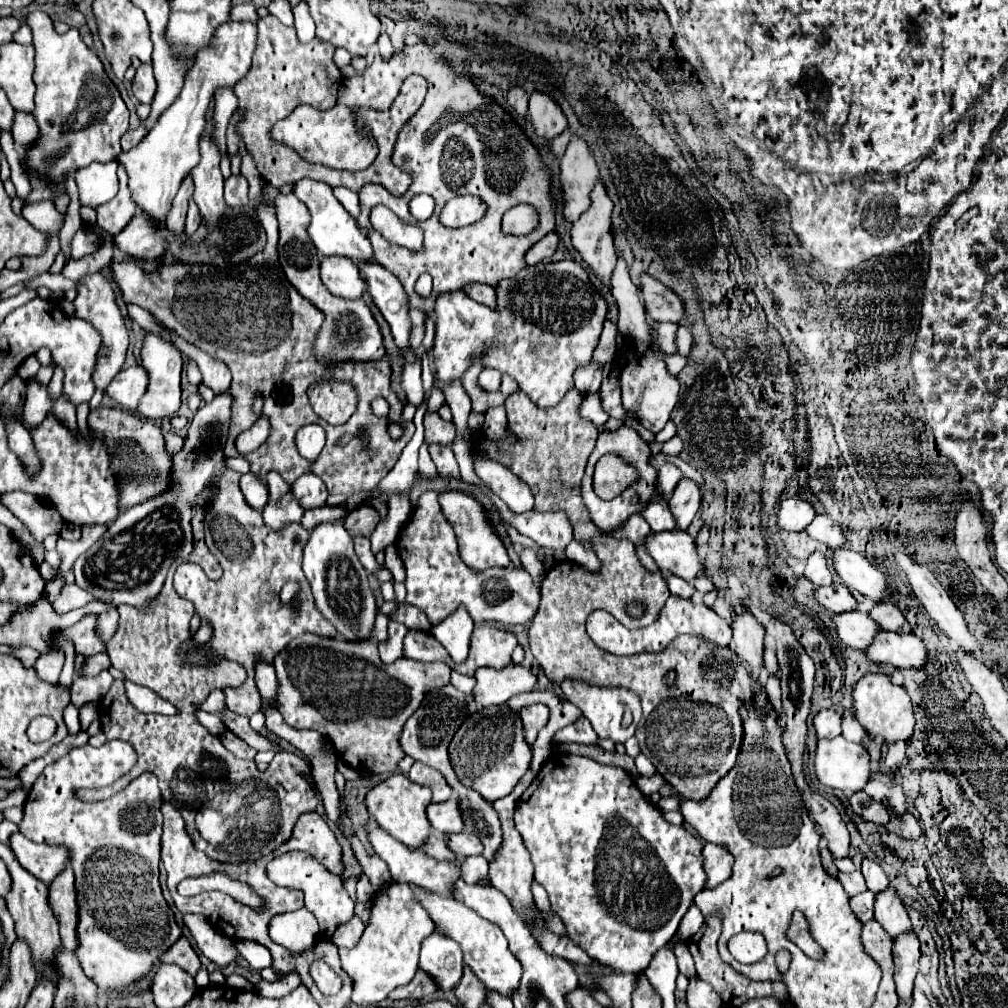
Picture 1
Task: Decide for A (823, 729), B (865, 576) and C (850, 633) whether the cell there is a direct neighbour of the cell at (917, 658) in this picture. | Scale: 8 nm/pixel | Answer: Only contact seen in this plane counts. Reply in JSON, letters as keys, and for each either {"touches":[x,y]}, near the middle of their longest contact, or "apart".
{"A":"apart","B":"apart","C":{"touches":[873,640]}}

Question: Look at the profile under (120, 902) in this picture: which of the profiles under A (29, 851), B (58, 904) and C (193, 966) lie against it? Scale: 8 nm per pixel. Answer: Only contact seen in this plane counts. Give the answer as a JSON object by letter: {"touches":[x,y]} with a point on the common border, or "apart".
{"A":{"touches":[47,844]},"B":{"touches":[77,906]},"C":{"touches":[168,949]}}

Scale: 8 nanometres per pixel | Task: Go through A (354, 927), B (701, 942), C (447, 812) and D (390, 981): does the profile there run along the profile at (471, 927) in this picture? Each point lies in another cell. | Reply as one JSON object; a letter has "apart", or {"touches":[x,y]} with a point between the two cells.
{"A":"apart","B":"apart","C":"apart","D":{"touches":[423,907]}}

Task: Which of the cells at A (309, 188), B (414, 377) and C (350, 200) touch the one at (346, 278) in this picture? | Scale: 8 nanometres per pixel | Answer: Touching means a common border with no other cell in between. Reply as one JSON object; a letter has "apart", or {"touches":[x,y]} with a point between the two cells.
{"A":{"touches":[340,257]},"B":"apart","C":"apart"}

